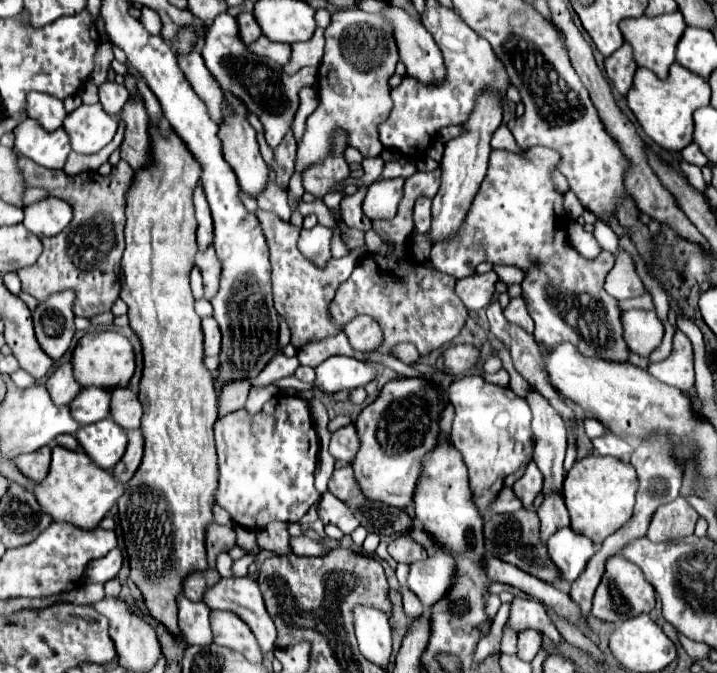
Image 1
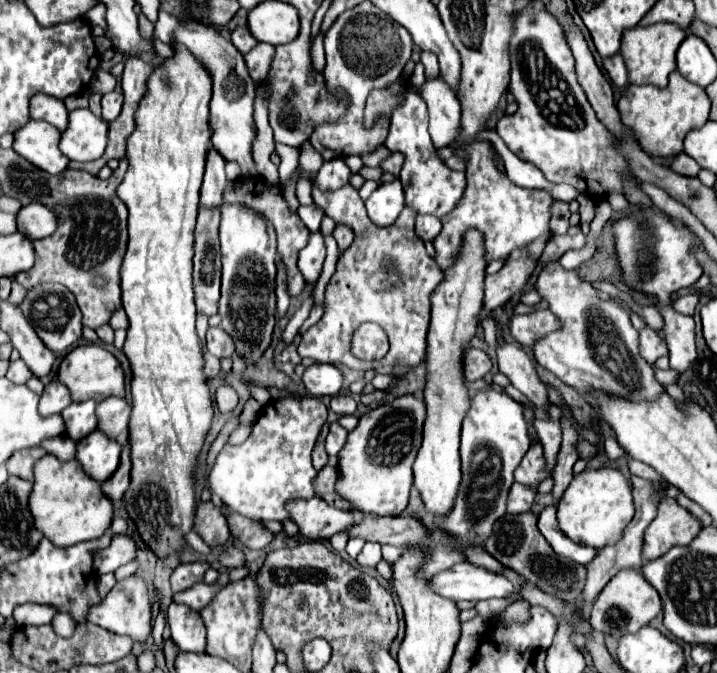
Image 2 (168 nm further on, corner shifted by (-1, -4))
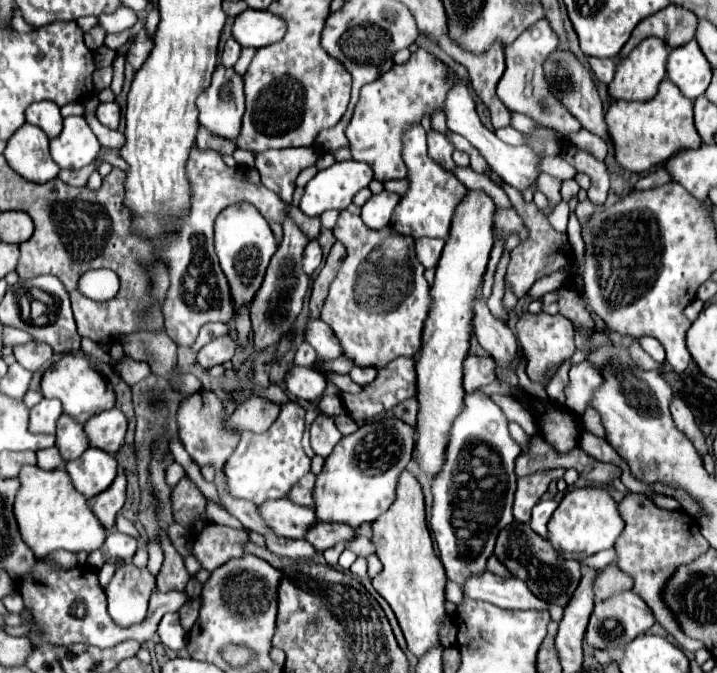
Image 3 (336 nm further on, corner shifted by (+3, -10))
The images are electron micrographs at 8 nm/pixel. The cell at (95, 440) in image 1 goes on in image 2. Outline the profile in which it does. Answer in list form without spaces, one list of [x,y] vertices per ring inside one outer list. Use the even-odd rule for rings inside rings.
[[[94,430],[86,438],[78,442],[76,458],[80,458],[82,468],[96,480],[104,482],[114,474],[120,462],[120,450],[122,446],[108,438],[102,430]]]

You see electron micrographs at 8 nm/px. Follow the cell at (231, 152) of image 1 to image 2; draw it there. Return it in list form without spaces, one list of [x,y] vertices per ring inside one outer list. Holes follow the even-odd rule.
[[[160,12],[158,22],[154,26],[154,38],[162,40],[166,44],[182,44],[186,46],[196,60],[208,70],[214,94],[210,100],[210,118],[212,118],[212,146],[224,156],[228,162],[238,162],[242,168],[242,176],[258,176],[256,162],[252,158],[252,144],[256,138],[256,126],[252,118],[252,102],[256,96],[256,84],[250,80],[248,68],[244,64],[242,54],[234,48],[234,44],[222,36],[222,32],[216,26],[198,24],[198,22],[186,22],[170,12]]]

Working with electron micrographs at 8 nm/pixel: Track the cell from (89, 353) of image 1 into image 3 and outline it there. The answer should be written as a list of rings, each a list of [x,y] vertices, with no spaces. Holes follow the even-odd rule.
[[[64,356],[62,360],[54,362],[42,376],[40,390],[44,398],[58,398],[62,402],[64,414],[72,416],[80,424],[84,424],[88,418],[114,408],[114,388],[102,378],[102,374],[96,370],[94,362],[88,356]]]

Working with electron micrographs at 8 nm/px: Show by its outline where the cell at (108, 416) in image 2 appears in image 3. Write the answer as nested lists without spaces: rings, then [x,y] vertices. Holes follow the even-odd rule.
[[[118,408],[104,410],[84,424],[84,434],[90,446],[100,448],[108,454],[116,454],[124,442],[126,416]]]

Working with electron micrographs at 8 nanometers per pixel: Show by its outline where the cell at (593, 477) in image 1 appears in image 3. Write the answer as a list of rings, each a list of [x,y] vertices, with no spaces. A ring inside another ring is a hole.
[[[576,488],[564,496],[564,500],[558,504],[558,510],[552,514],[548,522],[546,540],[564,554],[594,556],[600,550],[612,548],[622,530],[624,530],[624,520],[618,514],[618,504],[606,490]]]

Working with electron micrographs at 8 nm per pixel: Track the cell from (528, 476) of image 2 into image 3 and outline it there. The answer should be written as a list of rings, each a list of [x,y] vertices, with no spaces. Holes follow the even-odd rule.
[[[510,422],[510,424],[508,424],[508,430],[510,430],[512,438],[514,438],[516,442],[520,442],[522,450],[526,450],[526,448],[528,448],[528,442],[530,442],[530,436],[526,436],[526,432],[524,432],[518,424],[514,424],[514,422]]]

